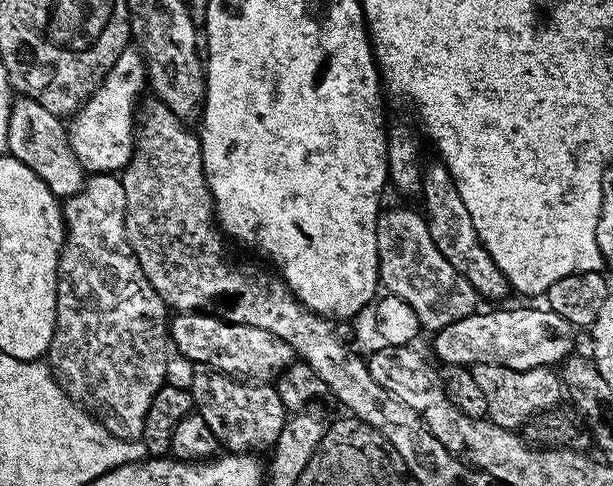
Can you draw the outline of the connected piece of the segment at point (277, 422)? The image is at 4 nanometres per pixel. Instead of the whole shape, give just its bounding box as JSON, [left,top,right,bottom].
[191,366,287,453]

